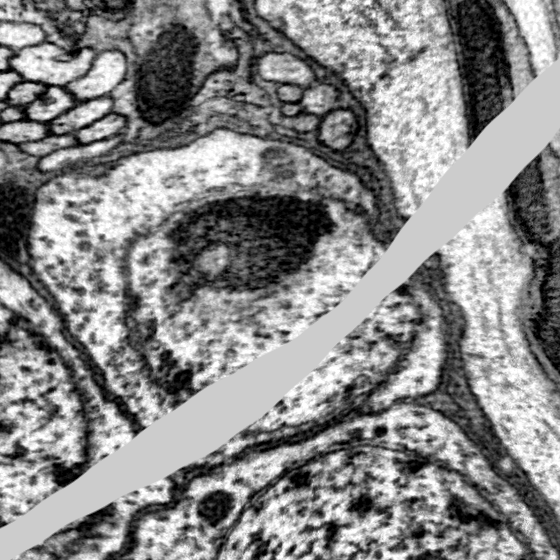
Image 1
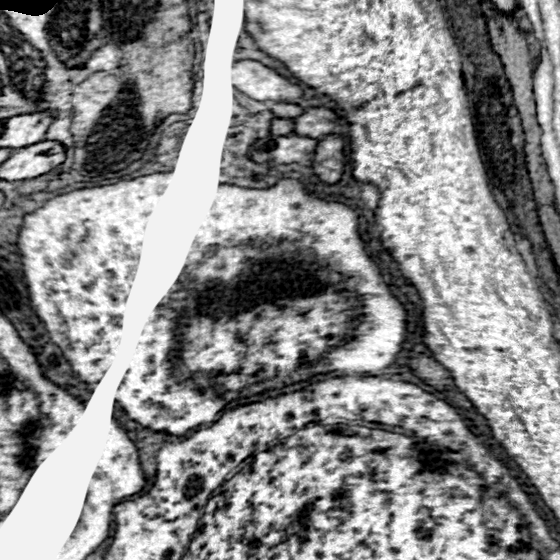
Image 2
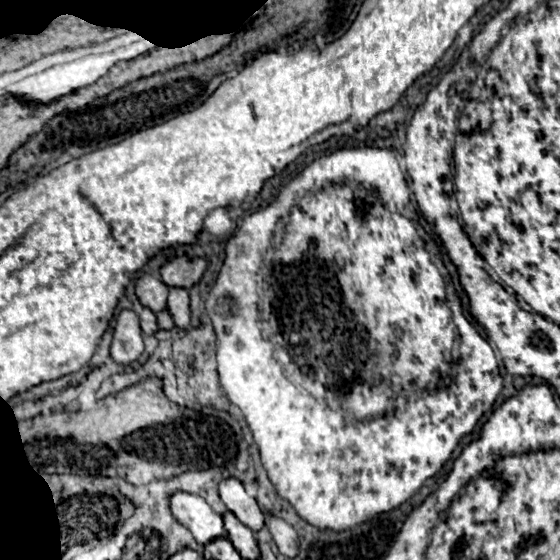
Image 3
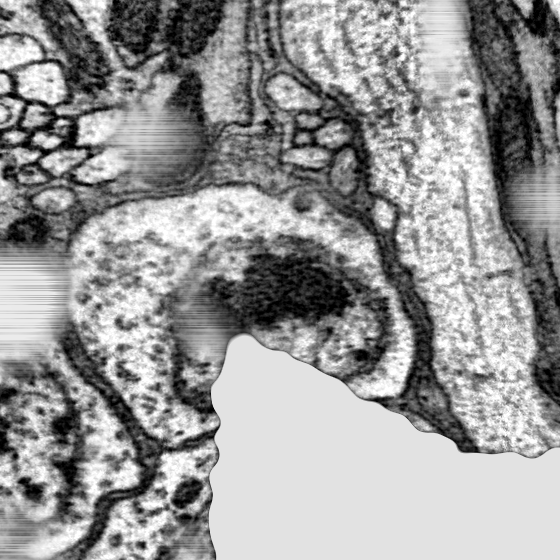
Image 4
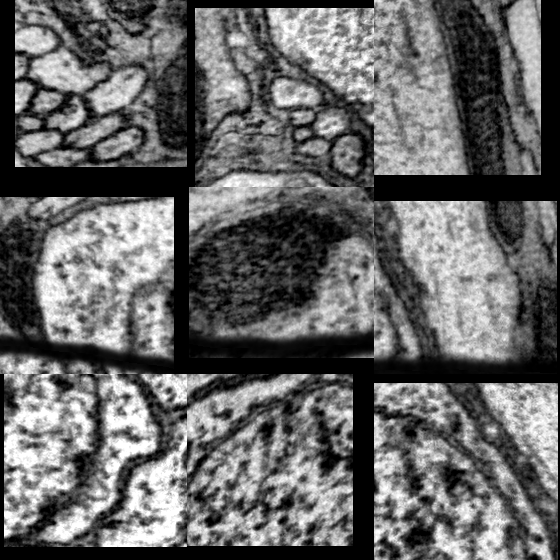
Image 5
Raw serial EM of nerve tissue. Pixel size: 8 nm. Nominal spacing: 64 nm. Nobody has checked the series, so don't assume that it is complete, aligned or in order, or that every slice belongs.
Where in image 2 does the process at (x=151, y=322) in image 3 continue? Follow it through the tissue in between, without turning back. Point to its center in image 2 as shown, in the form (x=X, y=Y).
(x=285, y=109)

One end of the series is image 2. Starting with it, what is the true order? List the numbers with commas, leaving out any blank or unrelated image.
2, 4, 3, 5, 1

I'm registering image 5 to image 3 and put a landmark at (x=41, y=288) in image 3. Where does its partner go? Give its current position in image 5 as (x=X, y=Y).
(x=357, y=18)

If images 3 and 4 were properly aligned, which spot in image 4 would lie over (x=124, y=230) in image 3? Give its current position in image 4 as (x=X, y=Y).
(x=402, y=120)

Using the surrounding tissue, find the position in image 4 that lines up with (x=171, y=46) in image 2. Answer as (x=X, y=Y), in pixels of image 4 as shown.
(x=229, y=60)

